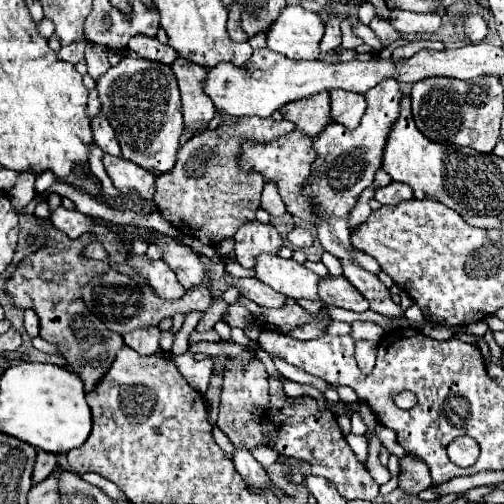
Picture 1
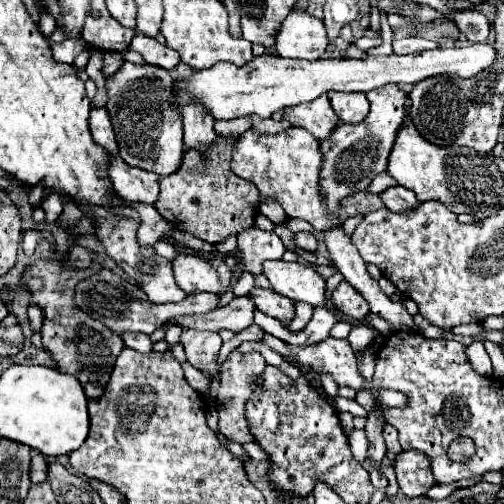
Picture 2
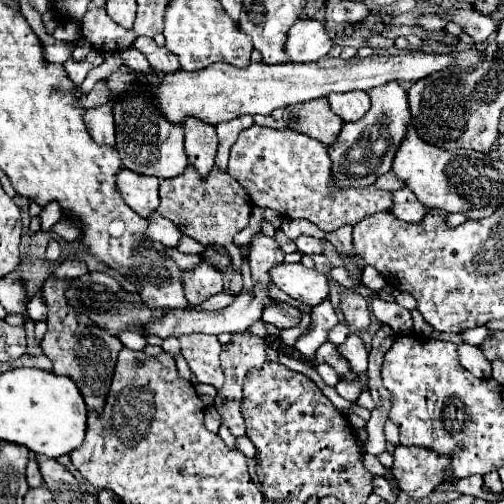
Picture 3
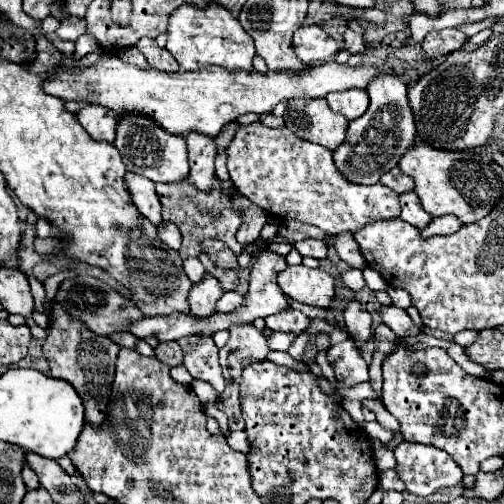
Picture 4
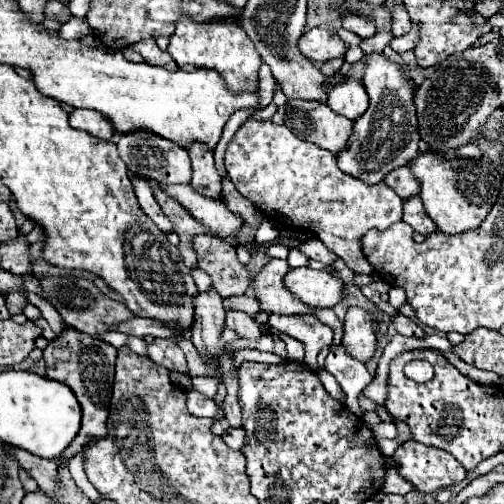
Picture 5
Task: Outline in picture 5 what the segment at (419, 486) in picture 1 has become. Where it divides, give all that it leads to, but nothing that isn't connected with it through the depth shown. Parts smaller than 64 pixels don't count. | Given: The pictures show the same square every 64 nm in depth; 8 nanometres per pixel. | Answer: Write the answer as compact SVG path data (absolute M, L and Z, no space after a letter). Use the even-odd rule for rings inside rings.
M408 440L394 456L396 470L402 478L410 480L416 490L434 492L440 488L450 488L466 478L466 470L456 462L450 452L440 448L424 446L416 440Z

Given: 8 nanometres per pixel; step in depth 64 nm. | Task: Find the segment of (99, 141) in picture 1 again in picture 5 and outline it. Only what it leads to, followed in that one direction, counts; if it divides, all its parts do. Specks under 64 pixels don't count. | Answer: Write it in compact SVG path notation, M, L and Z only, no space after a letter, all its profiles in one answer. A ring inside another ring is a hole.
M74 110L70 114L70 126L76 130L90 132L92 136L104 138L104 140L110 140L114 136L108 120L104 120L104 116L100 116L100 112L92 112L92 110Z

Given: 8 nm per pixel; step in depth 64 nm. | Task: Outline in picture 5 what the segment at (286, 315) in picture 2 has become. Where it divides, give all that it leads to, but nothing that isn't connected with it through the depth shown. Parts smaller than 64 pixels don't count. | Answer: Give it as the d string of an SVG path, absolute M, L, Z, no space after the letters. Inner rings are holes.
M270 316L268 320L270 330L296 338L304 344L306 358L304 364L318 370L316 356L324 346L332 344L334 332L330 326L322 324L316 316Z

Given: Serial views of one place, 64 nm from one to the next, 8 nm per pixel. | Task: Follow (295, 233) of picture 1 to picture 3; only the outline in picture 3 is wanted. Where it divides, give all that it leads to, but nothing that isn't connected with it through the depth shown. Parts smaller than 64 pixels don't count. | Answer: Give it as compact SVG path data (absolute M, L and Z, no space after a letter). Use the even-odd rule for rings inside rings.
M300 236L296 240L296 246L298 246L298 252L302 254L322 254L322 240L316 240L316 238L310 238L310 236Z

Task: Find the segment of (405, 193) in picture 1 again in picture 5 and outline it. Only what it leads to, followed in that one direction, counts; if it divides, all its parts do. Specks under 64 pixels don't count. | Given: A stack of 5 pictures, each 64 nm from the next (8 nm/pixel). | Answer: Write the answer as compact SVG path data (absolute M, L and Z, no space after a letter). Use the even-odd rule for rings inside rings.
M418 196L404 200L404 218L406 224L410 224L416 232L430 236L432 232L436 232L436 224L432 222L432 218L424 212L424 204Z

